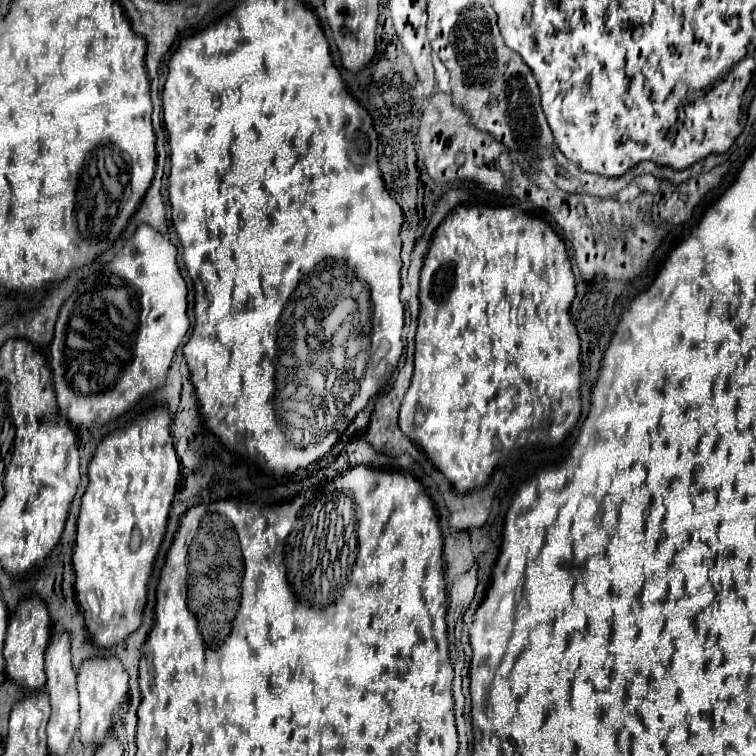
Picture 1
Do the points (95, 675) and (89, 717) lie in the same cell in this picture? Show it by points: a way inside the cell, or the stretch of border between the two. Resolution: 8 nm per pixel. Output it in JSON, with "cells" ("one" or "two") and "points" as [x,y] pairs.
{"cells":"one","points":[[88,705]]}

